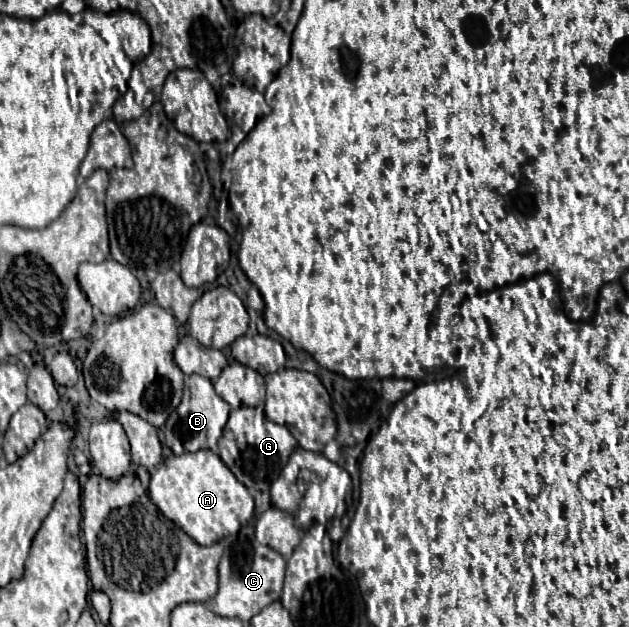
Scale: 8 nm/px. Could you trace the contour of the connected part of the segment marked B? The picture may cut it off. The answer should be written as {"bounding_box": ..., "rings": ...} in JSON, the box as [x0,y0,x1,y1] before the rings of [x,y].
{"bounding_box":[174,375,230,453],"rings":[[[188,375],[184,383],[184,395],[182,403],[174,411],[174,435],[180,439],[184,451],[196,453],[200,449],[216,449],[218,439],[222,435],[222,429],[228,421],[230,405],[216,395],[214,385],[210,379],[202,375]]]}

